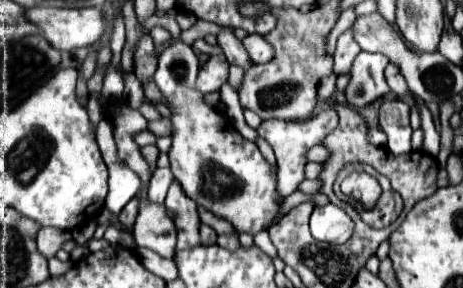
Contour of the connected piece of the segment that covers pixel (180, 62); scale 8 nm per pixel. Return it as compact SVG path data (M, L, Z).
M175 43L173 47L169 47L169 51L163 51L159 55L155 83L161 89L161 93L167 97L167 101L173 105L173 117L171 117L173 145L171 145L171 153L169 153L173 177L181 183L181 187L185 187L185 193L195 203L203 205L217 217L223 217L229 223L233 223L233 227L239 233L255 235L255 233L267 229L267 225L271 223L271 219L275 217L275 213L281 205L281 201L277 199L277 193L275 193L275 179L271 177L269 163L263 159L259 147L251 141L245 141L239 135L239 131L233 125L229 125L229 119L225 115L221 115L213 107L205 107L203 95L197 95L197 91L193 91L197 73L199 73L199 59L197 59L195 51L185 43Z

